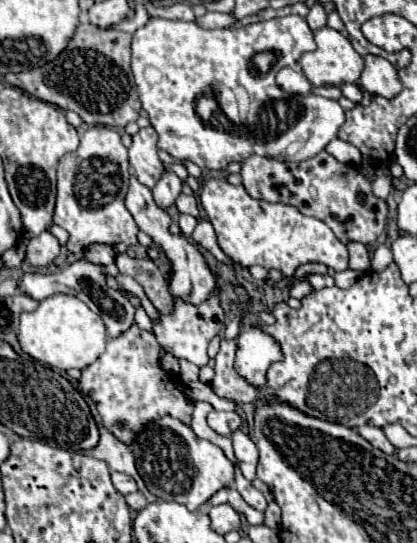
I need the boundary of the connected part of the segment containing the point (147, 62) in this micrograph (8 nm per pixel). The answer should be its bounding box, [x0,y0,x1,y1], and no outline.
[131,16,345,170]

